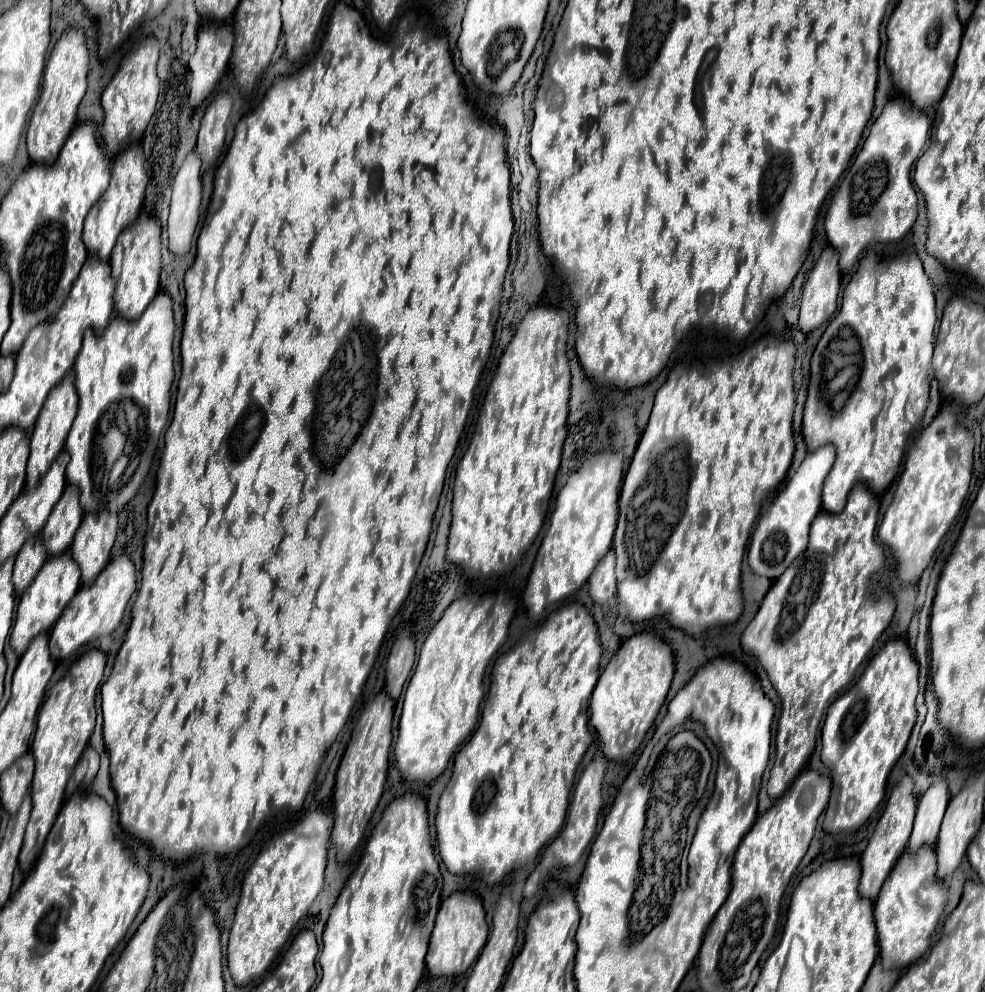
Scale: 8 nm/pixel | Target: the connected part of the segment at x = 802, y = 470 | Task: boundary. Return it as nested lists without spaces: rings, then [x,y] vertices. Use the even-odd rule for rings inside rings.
[[[825,444],[825,446],[817,448],[815,452],[809,452],[805,456],[803,464],[799,466],[799,470],[795,472],[795,476],[783,486],[783,490],[775,496],[775,500],[761,512],[761,518],[759,518],[759,522],[755,526],[753,536],[751,536],[749,554],[747,554],[747,562],[749,562],[751,570],[755,574],[767,576],[767,578],[775,580],[807,548],[807,542],[809,542],[809,526],[811,526],[813,518],[819,514],[819,510],[821,510],[821,488],[823,488],[823,480],[829,474],[833,462],[835,462],[835,446],[833,444]],[[777,532],[787,538],[787,554],[785,554],[783,562],[779,562],[777,566],[769,566],[763,560],[763,556],[761,556],[761,546],[763,546],[763,542],[771,534],[777,534]]]

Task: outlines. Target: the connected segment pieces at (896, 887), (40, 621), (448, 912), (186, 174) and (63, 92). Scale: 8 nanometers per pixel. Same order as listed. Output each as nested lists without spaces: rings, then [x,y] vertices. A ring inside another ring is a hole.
[[[923,846],[917,854],[905,852],[885,880],[881,894],[875,900],[873,914],[877,924],[879,956],[885,970],[907,968],[911,962],[917,962],[927,952],[931,944],[931,934],[937,928],[939,916],[947,902],[945,884],[935,880],[935,872],[937,854],[933,848]]]
[[[69,552],[49,558],[45,562],[45,566],[39,570],[37,578],[31,582],[31,586],[23,592],[19,606],[17,606],[17,618],[15,618],[15,626],[11,632],[11,648],[21,656],[29,642],[41,632],[41,630],[51,630],[57,622],[57,618],[61,616],[61,610],[69,604],[69,598],[73,598],[73,594],[77,594],[79,590],[79,580],[81,580],[81,570],[77,566],[77,562],[73,562],[73,556]]]
[[[455,892],[447,900],[441,902],[437,922],[431,934],[431,944],[427,952],[427,970],[433,976],[457,976],[463,974],[485,946],[489,936],[489,926],[485,920],[485,910],[481,908],[481,900],[471,892]]]
[[[191,152],[179,168],[173,182],[171,214],[169,214],[169,250],[177,256],[189,252],[199,222],[201,204],[201,160]]]
[[[77,28],[77,30],[63,32],[63,36],[57,40],[45,64],[41,98],[33,110],[29,130],[27,130],[27,150],[29,150],[31,162],[51,166],[57,160],[61,146],[65,144],[69,132],[75,126],[77,106],[87,90],[87,70],[89,70],[89,52],[87,52],[83,30]]]

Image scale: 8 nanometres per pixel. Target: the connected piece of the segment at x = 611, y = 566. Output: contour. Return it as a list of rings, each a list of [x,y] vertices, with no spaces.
[[[611,550],[589,578],[589,594],[595,604],[605,604],[615,594],[615,552]]]

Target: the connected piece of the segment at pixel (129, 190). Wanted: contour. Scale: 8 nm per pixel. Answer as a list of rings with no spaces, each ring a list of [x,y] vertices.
[[[129,144],[113,162],[113,170],[111,170],[111,184],[107,188],[107,192],[99,198],[99,202],[91,208],[87,220],[85,220],[85,230],[83,230],[83,242],[87,246],[87,250],[101,258],[103,262],[109,260],[111,250],[115,246],[117,236],[121,234],[123,228],[127,228],[129,224],[133,224],[141,212],[143,206],[143,196],[145,196],[145,186],[147,186],[149,178],[145,172],[145,154],[141,144]]]

